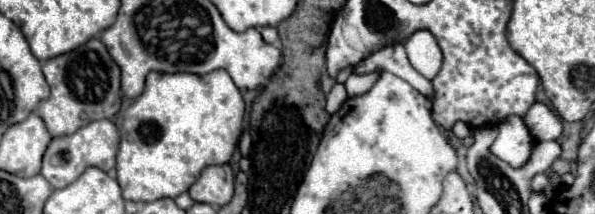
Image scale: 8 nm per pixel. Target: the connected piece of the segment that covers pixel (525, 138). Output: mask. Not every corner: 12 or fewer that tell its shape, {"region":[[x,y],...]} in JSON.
{"region":[[523,117],[499,123],[491,153],[519,169],[535,139]]}

